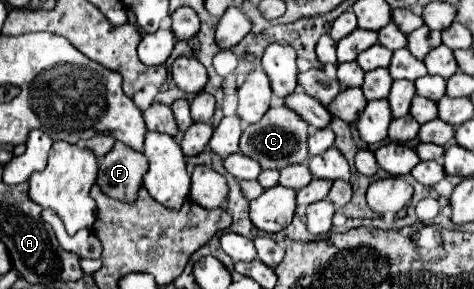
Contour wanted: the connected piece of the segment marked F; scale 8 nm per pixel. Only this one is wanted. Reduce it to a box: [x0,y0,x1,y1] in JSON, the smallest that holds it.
[97,142,147,202]

